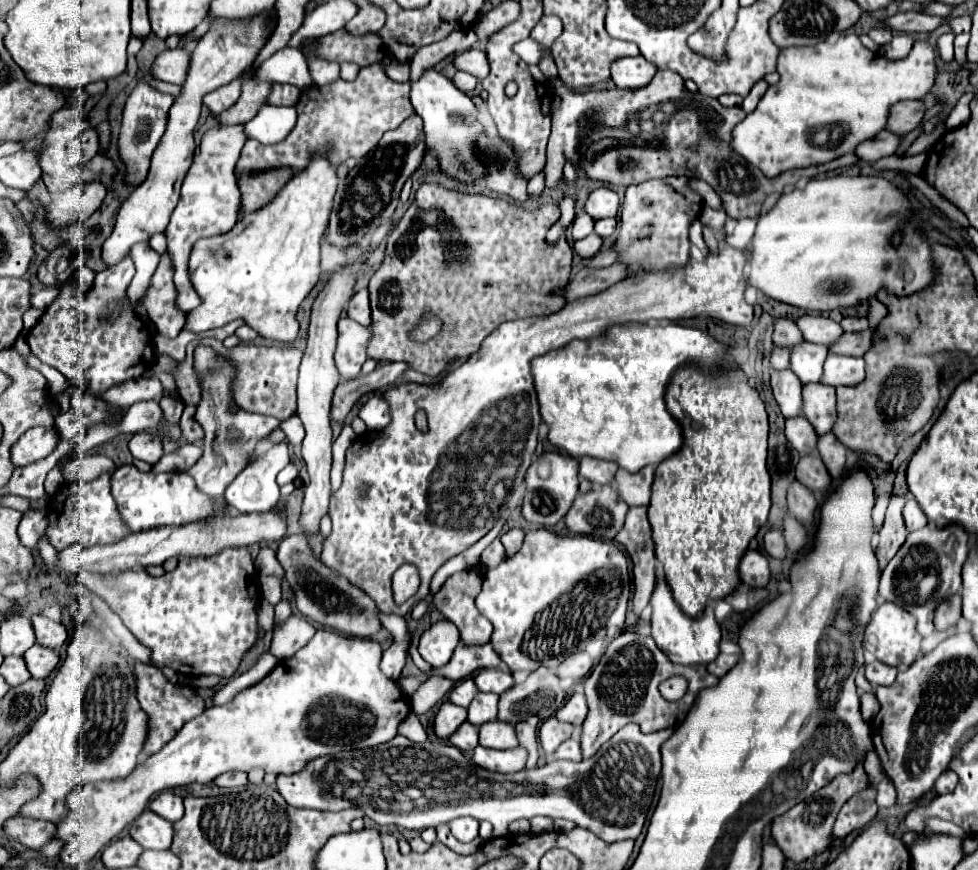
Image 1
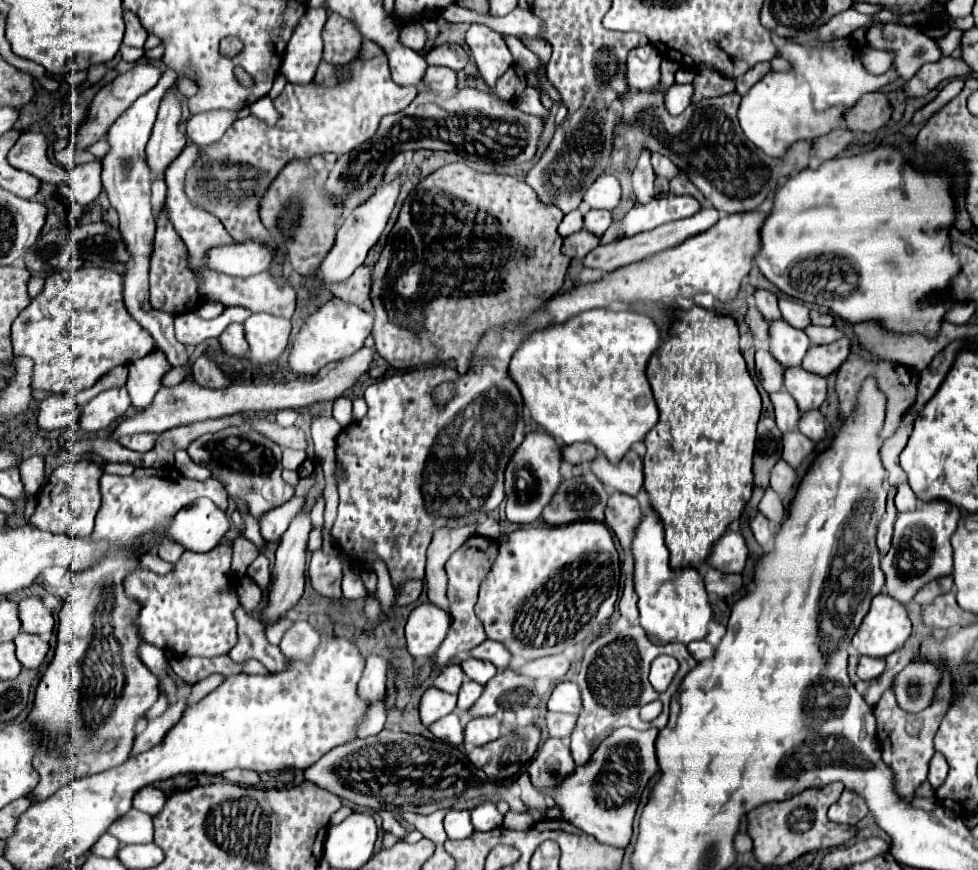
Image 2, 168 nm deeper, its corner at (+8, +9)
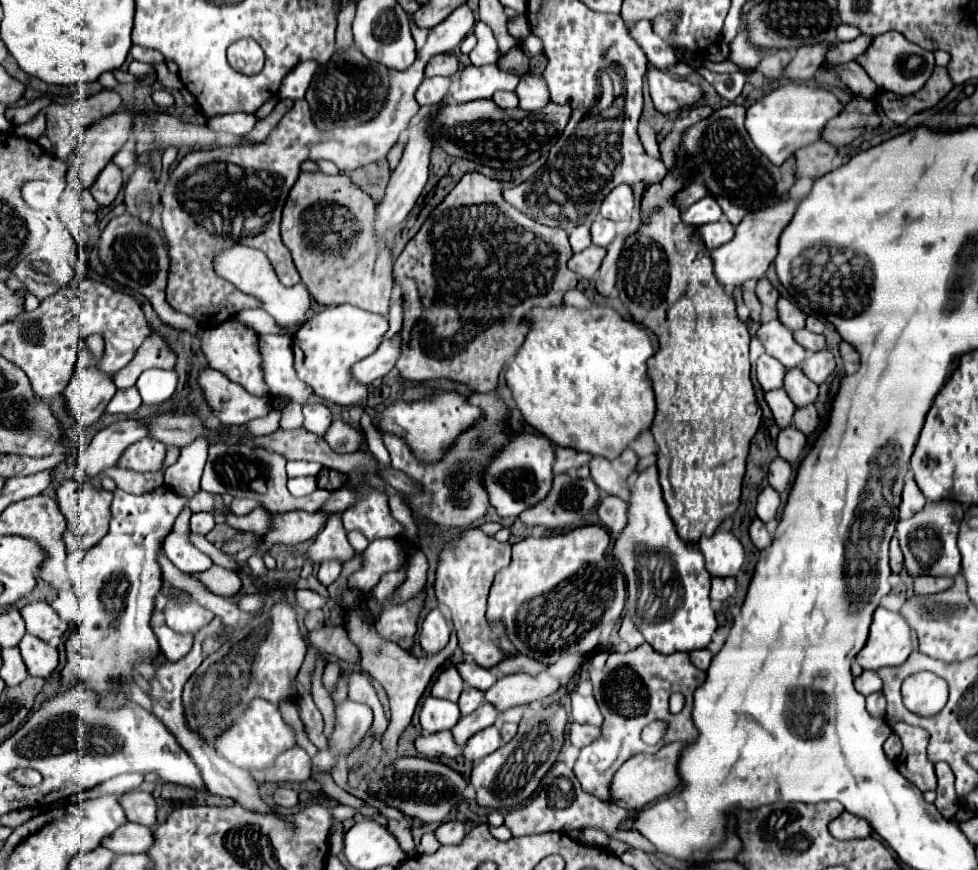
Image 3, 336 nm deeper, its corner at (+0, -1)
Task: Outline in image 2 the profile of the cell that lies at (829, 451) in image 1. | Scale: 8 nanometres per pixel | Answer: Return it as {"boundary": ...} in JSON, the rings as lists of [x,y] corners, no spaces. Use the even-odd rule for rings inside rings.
{"boundary":[[[811,409],[811,411],[801,413],[801,419],[799,419],[797,429],[799,429],[803,435],[807,435],[813,443],[819,443],[819,441],[825,437],[823,415],[821,415],[817,409]]]}

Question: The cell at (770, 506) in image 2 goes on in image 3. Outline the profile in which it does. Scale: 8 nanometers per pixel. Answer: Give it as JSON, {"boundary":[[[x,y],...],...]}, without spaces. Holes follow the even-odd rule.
{"boundary":[[[765,487],[763,493],[757,499],[757,515],[759,515],[759,519],[765,521],[765,523],[771,521],[771,519],[777,519],[779,505],[781,505],[779,493],[773,487]]]}

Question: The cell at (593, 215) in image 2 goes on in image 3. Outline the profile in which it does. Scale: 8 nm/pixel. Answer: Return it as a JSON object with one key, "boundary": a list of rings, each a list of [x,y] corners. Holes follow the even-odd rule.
{"boundary":[[[597,217],[591,225],[591,237],[593,237],[593,243],[599,247],[611,245],[611,241],[615,239],[615,221],[607,221],[603,217]]]}

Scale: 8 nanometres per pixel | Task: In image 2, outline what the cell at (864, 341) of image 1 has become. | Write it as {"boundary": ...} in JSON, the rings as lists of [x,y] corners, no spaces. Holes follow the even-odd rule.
{"boundary":[[[807,325],[805,329],[805,335],[811,339],[813,345],[825,345],[825,343],[831,343],[835,339],[841,339],[843,333],[835,327],[817,327],[817,325]]]}

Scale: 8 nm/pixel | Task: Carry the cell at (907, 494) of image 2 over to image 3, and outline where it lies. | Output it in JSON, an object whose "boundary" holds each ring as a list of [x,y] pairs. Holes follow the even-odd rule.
{"boundary":[[[911,471],[905,477],[905,487],[903,487],[903,495],[901,495],[901,505],[899,505],[899,515],[901,519],[909,519],[911,515],[915,515],[917,511],[921,511],[925,507],[927,499],[923,497],[923,493],[919,491],[919,487],[913,481]]]}

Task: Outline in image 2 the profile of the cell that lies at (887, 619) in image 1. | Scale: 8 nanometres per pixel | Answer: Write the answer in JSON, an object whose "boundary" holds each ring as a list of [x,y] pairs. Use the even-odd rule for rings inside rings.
{"boundary":[[[879,593],[879,595],[871,601],[871,609],[869,609],[869,613],[865,615],[859,631],[857,631],[855,637],[853,637],[853,647],[855,647],[861,655],[883,659],[883,657],[891,655],[893,651],[901,649],[901,647],[905,645],[905,641],[909,639],[909,635],[911,635],[911,621],[909,621],[909,617],[907,617],[905,607],[903,607],[899,601],[895,601],[893,597]]]}

